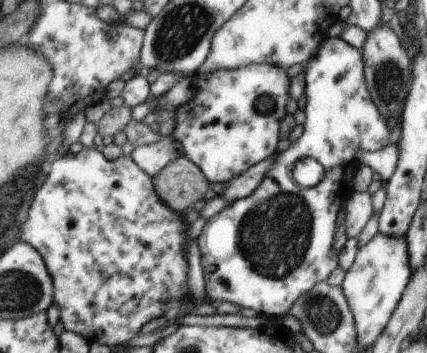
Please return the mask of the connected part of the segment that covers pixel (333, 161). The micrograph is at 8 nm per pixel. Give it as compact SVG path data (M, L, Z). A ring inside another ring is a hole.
M340 36L326 37L316 55L305 68L305 123L303 134L291 148L278 152L263 182L248 197L233 201L225 210L212 216L198 236L201 266L205 277L206 296L212 302L231 302L251 308L265 318L277 320L289 314L298 300L323 282L337 258L333 256L333 234L337 216L349 194L354 194L353 176L357 170L357 152L373 152L389 144L398 144L401 127L393 128L373 104L364 76L363 52L347 44ZM301 158L313 158L323 168L323 178L312 187L303 188L293 180L293 168Z

